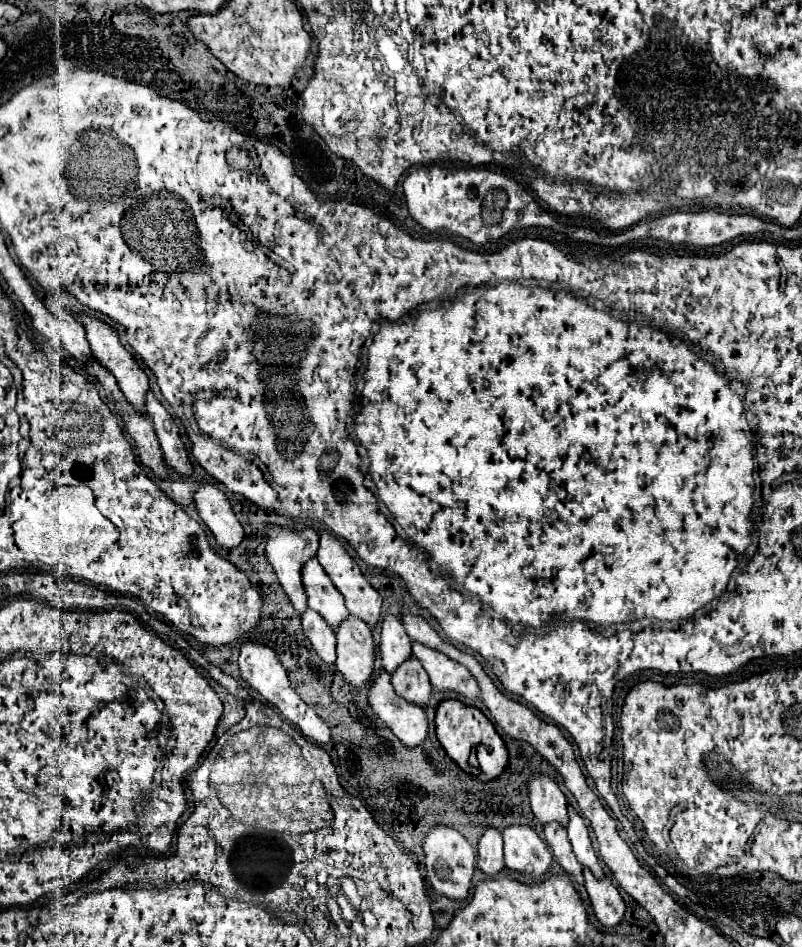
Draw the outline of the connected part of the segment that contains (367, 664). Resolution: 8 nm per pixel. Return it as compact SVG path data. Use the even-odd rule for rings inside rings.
M350 614L344 624L336 628L336 652L338 670L352 686L362 688L370 680L374 668L372 630Z

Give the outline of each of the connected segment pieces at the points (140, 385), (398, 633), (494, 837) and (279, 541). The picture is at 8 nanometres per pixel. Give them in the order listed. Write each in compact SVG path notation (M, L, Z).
M76 312L76 318L86 326L86 338L90 342L90 350L94 354L94 358L104 366L108 368L116 380L118 380L118 386L120 390L124 392L126 400L142 414L146 414L146 408L144 408L144 394L148 392L148 376L144 374L144 370L138 366L136 358L132 352L128 352L122 344L120 344L120 338L118 338L118 330L112 328L110 324L94 318L94 316L88 316L88 314L82 314L82 312Z
M386 614L382 620L382 634L380 634L380 656L384 670L394 672L404 660L412 656L410 648L412 644L402 622L396 616Z
M486 828L478 842L478 868L484 874L496 874L504 868L502 834L496 828Z
M278 524L266 526L266 558L272 564L278 580L280 580L280 586L288 594L288 598L298 614L302 614L306 610L306 594L302 590L300 570L302 570L302 564L316 554L316 550L318 550L318 534L316 534L316 530L312 530L308 526L302 530L288 530Z

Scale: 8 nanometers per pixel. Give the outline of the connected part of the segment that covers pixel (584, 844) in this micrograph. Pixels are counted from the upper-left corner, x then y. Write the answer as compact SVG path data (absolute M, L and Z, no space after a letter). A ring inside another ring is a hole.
M568 804L568 816L570 816L570 822L568 822L568 838L572 842L572 850L578 858L578 862L582 866L588 866L592 870L592 874L596 878L602 878L604 872L602 872L602 866L600 866L600 860L592 848L592 842L590 842L590 836L588 836L588 828L582 820L582 816Z

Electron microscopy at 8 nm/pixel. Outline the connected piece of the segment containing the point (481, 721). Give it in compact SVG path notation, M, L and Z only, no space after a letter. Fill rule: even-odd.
M442 700L436 708L436 720L434 722L436 722L436 736L442 744L442 748L462 770L478 776L480 780L492 780L492 778L502 774L502 770L506 768L506 762L508 762L506 746L504 746L502 738L496 734L494 724L476 706L468 708L460 700ZM472 750L476 750L476 756L480 762L478 768L470 766L470 762L468 762Z

